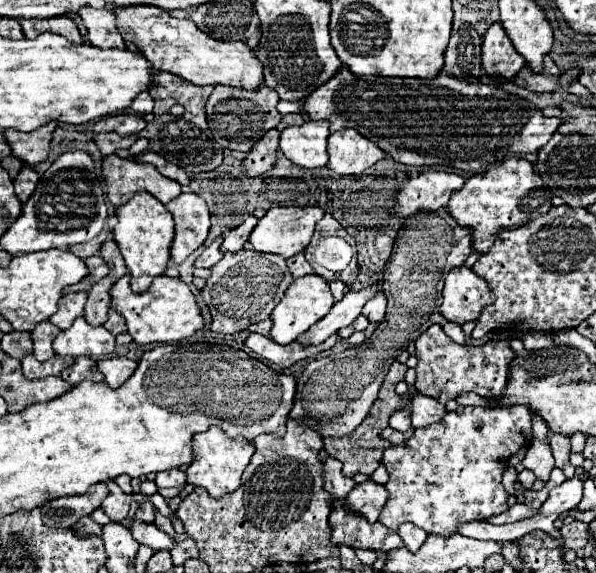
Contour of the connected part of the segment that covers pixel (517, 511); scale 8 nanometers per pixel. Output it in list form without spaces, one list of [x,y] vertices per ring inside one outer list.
[[[515,503],[505,513],[489,519],[489,523],[493,523],[493,525],[505,525],[505,523],[515,523],[515,521],[521,521],[521,519],[529,519],[533,515],[537,515],[537,509],[529,509],[525,503]]]

